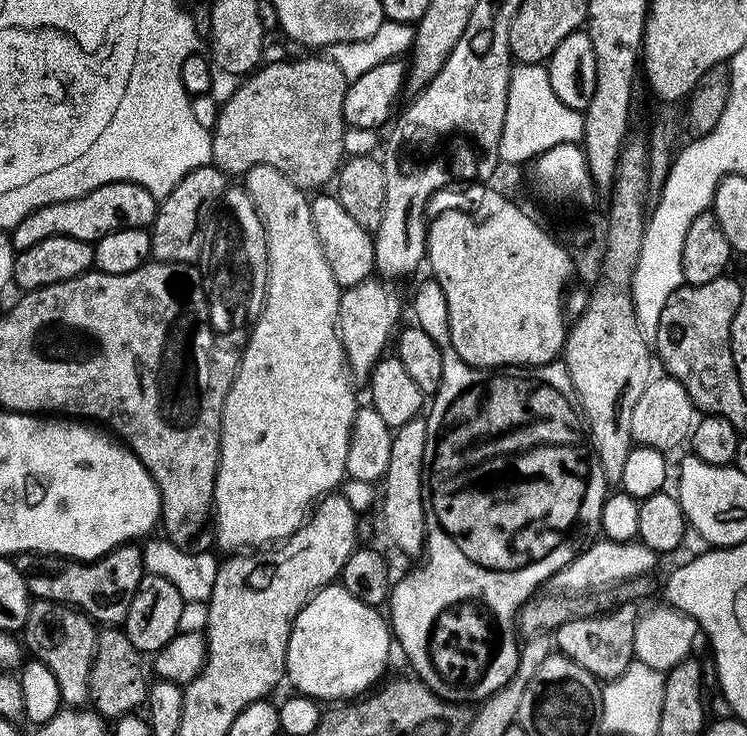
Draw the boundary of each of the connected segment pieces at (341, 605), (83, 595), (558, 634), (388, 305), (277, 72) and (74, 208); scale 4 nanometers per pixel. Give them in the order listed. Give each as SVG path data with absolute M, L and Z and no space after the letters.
M333 582L320 592L315 592L292 624L286 676L289 681L292 679L292 684L296 687L293 689L297 693L312 697L317 702L325 702L324 700L344 702L367 693L377 683L375 680L383 674L384 667L388 664L390 624L383 615L380 617L380 614L377 609L358 602L358 598L354 598L354 594L341 588L339 583Z
M135 543L121 544L97 560L74 560L67 556L37 555L32 569L27 569L28 591L33 599L66 604L91 617L102 626L123 625L138 582L146 574L142 551Z
M635 603L622 604L600 616L574 618L574 622L566 622L554 633L554 644L559 655L578 662L582 670L601 682L618 678L634 663L634 630L638 619L636 608Z
M369 278L343 289L340 293L338 331L353 381L364 382L371 377L372 367L385 355L384 347L397 331L396 323L400 320L400 296L388 284L391 283L380 278Z
M320 56L274 62L264 70L257 69L226 102L223 101L211 133L212 161L225 175L243 176L254 166L268 165L285 173L290 182L307 192L321 189L318 187L333 181L345 157L342 138L346 125L342 105L350 82L331 59Z
M110 182L98 186L98 190L90 190L90 194L79 196L73 200L54 202L50 206L42 206L22 218L18 226L10 232L12 246L16 252L26 250L30 246L38 246L42 238L69 236L95 242L106 234L123 228L151 229L156 217L157 197L150 194L142 186L134 182Z

